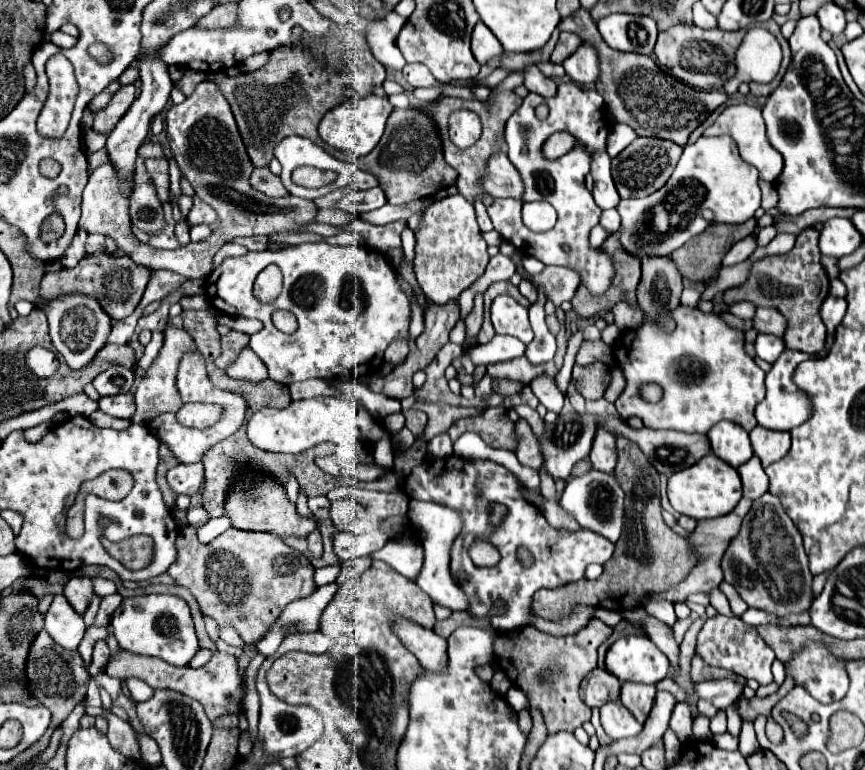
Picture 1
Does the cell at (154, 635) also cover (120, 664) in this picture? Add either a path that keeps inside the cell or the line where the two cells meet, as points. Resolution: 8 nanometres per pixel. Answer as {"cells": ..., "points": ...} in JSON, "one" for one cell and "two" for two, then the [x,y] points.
{"cells":"two","points":[[121,650],[135,655],[161,658],[175,667],[189,666]]}

